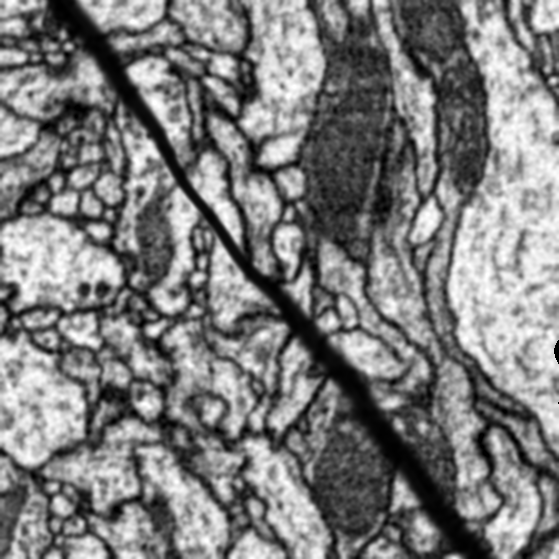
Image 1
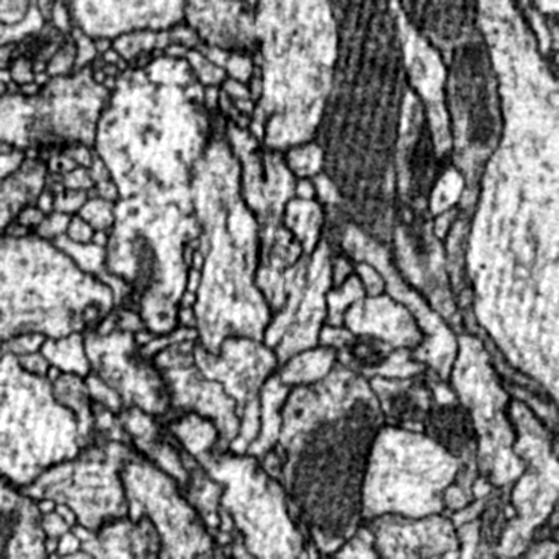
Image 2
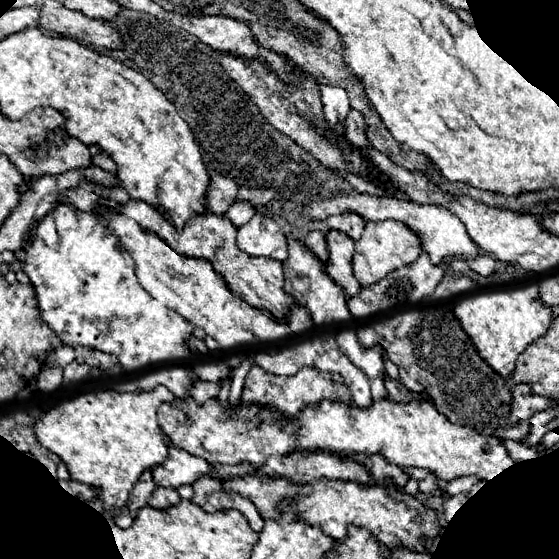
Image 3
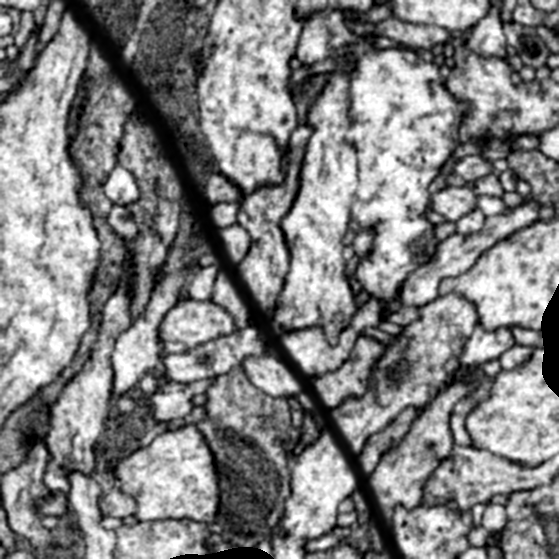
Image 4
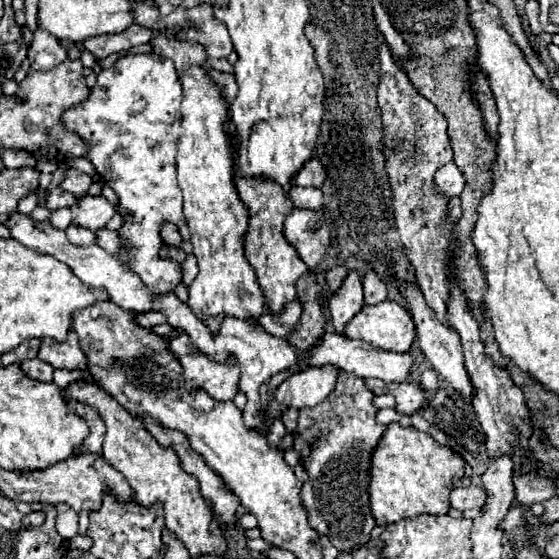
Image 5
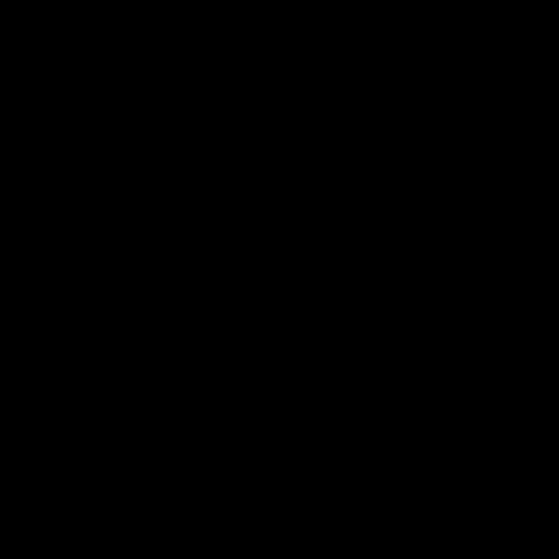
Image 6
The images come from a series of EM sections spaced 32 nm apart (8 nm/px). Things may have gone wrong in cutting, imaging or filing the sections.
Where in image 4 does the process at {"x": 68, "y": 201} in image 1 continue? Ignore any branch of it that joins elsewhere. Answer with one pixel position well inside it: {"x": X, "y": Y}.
{"x": 490, "y": 205}

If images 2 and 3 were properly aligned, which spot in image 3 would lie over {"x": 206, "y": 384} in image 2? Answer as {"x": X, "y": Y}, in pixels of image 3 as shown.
{"x": 296, "y": 381}

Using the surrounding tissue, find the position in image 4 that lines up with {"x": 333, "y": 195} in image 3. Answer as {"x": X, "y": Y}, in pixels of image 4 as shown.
{"x": 193, "y": 254}

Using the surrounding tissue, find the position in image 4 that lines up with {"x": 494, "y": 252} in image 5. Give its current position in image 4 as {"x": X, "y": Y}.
{"x": 75, "y": 262}

